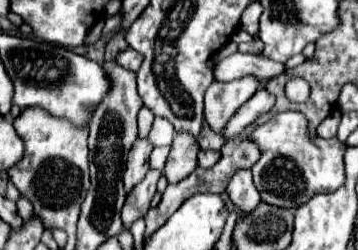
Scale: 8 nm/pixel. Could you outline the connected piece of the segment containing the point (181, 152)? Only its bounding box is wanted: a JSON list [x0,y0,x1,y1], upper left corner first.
[164,132,200,184]

